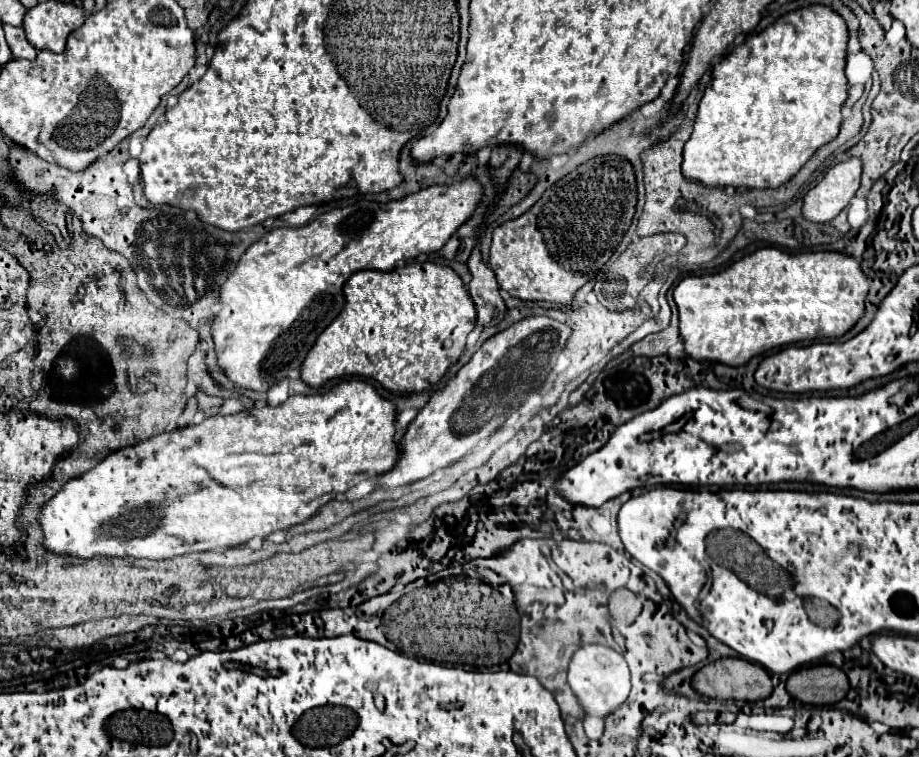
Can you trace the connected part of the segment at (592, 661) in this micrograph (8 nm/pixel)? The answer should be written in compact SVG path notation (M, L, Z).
M581 645L569 663L569 685L573 693L577 695L579 703L585 707L585 735L589 739L599 739L603 733L603 721L605 717L617 709L617 705L625 703L625 697L629 695L631 681L629 681L629 667L621 653L613 651L607 645Z

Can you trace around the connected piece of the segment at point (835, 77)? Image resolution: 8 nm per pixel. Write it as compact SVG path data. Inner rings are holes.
M811 5L797 11L791 11L783 17L779 17L771 27L765 31L749 37L743 45L729 51L711 71L711 83L703 93L703 99L699 101L699 111L695 119L695 129L691 139L685 143L683 149L683 177L689 181L699 181L705 187L747 187L747 189L767 189L767 187L781 187L785 181L789 181L807 161L809 157L825 143L833 141L839 135L841 127L841 107L847 99L847 81L845 81L845 57L847 57L847 25L845 21L827 5Z

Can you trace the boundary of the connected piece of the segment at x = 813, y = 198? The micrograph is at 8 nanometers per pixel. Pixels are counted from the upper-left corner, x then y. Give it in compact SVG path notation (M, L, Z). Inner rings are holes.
M847 159L829 169L829 173L803 197L803 217L813 223L835 219L859 189L861 161Z

